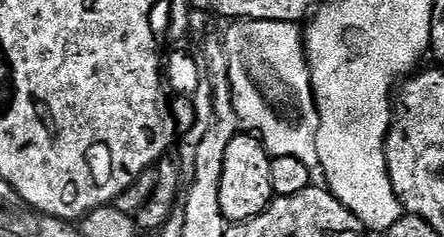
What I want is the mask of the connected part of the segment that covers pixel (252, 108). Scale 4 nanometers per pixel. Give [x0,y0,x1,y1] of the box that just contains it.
[233,22,318,166]

